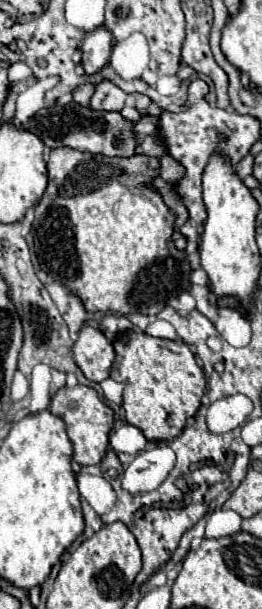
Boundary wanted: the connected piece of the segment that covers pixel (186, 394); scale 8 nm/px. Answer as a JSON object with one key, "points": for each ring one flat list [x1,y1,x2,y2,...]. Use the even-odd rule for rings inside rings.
{"points":[[106,316,100,322,100,328,112,340,116,350,110,378,124,386,122,406,126,422,140,428,144,436,154,442,176,438,184,430,186,418,194,416,200,408,206,390,204,372,196,364,190,348,182,340,166,340,146,332,134,332,126,318]]}

